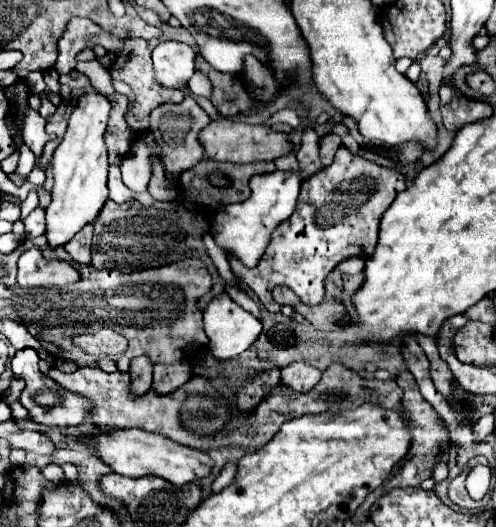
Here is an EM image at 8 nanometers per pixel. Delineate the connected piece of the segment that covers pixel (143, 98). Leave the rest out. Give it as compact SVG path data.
M165 25L163 29L163 35L159 39L151 39L151 41L145 41L145 39L125 39L123 41L123 47L121 51L117 51L115 55L115 61L111 63L109 67L109 73L113 79L119 79L119 81L125 81L133 95L135 95L135 101L133 101L133 107L129 109L127 113L127 121L131 123L131 127L137 131L137 133L143 133L149 129L149 113L161 105L161 103L177 103L177 101L183 101L183 93L181 91L173 91L173 89L167 89L167 87L161 87L155 77L153 77L153 65L151 65L151 51L161 43L161 41L169 41L169 39L187 39L187 43L193 43L193 37L187 33L187 29L179 27L179 29L173 29L169 25Z

